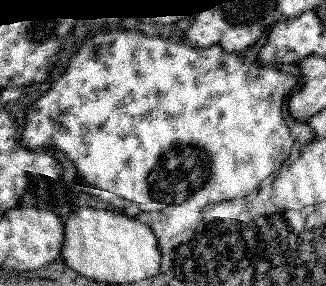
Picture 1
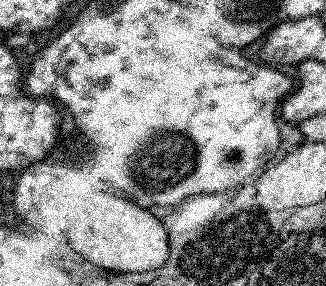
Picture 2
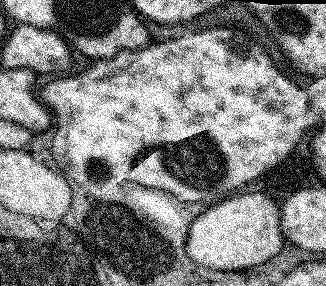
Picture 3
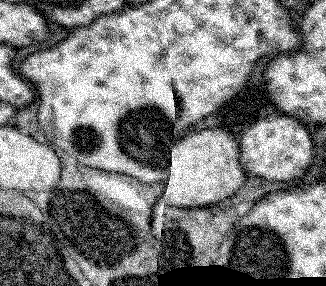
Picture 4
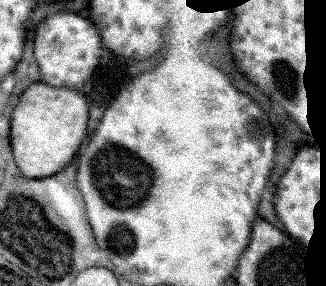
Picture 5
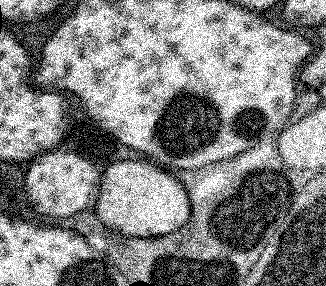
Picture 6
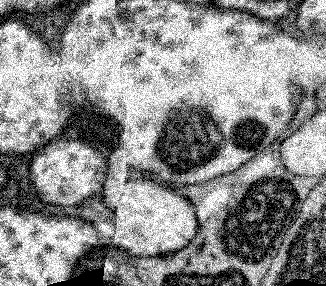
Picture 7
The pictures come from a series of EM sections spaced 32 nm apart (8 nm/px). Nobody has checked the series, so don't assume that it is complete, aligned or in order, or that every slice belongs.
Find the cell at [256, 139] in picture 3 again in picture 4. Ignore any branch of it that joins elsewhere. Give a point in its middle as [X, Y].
[148, 92]

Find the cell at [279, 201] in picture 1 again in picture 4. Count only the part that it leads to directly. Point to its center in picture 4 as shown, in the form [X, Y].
[13, 161]

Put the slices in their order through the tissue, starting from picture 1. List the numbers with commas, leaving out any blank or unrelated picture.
1, 2, 3, 4, 5, 6, 7

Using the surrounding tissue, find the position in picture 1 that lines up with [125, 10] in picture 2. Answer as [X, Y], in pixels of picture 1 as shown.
[114, 51]

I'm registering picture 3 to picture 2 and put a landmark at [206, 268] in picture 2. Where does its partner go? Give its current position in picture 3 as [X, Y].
[148, 262]

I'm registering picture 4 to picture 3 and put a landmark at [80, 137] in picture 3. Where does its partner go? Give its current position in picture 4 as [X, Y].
[65, 108]

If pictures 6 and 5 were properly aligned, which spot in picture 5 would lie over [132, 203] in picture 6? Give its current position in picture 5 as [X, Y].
[45, 120]

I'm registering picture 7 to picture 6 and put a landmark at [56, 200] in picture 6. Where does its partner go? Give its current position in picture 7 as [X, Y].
[61, 190]

